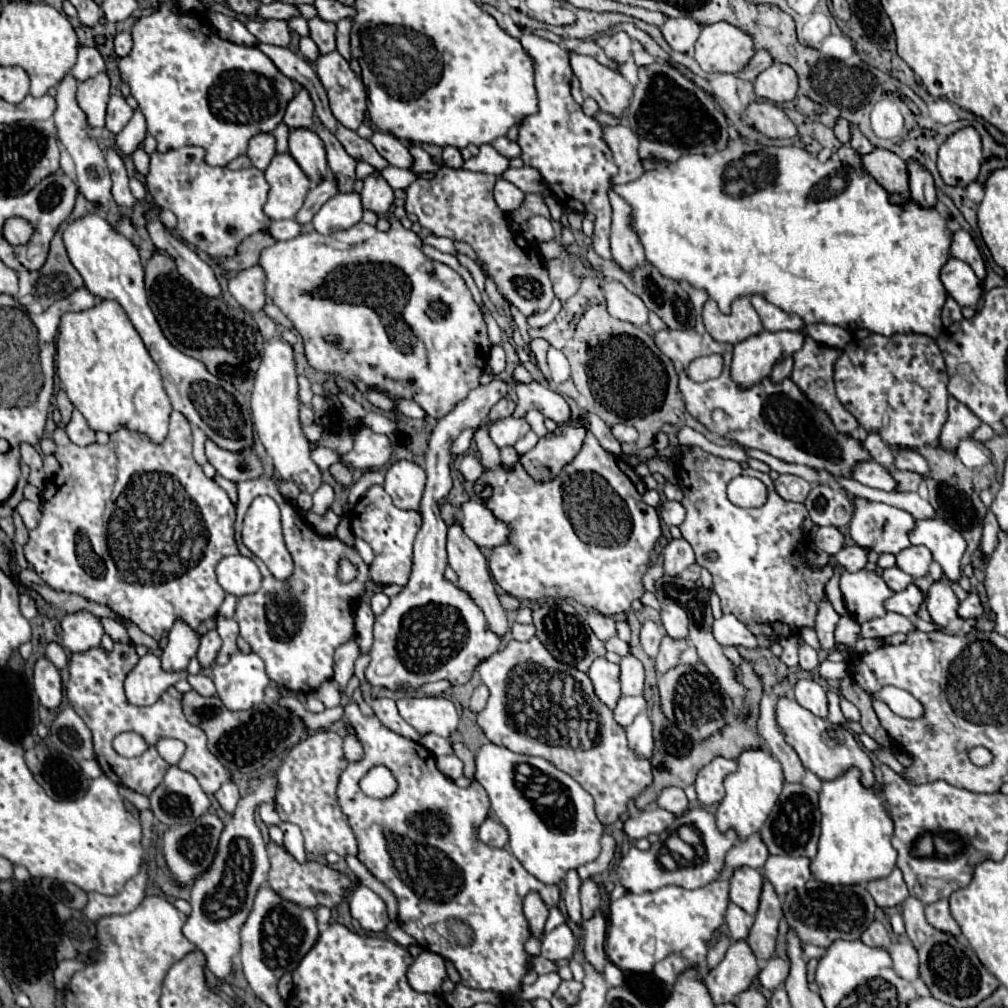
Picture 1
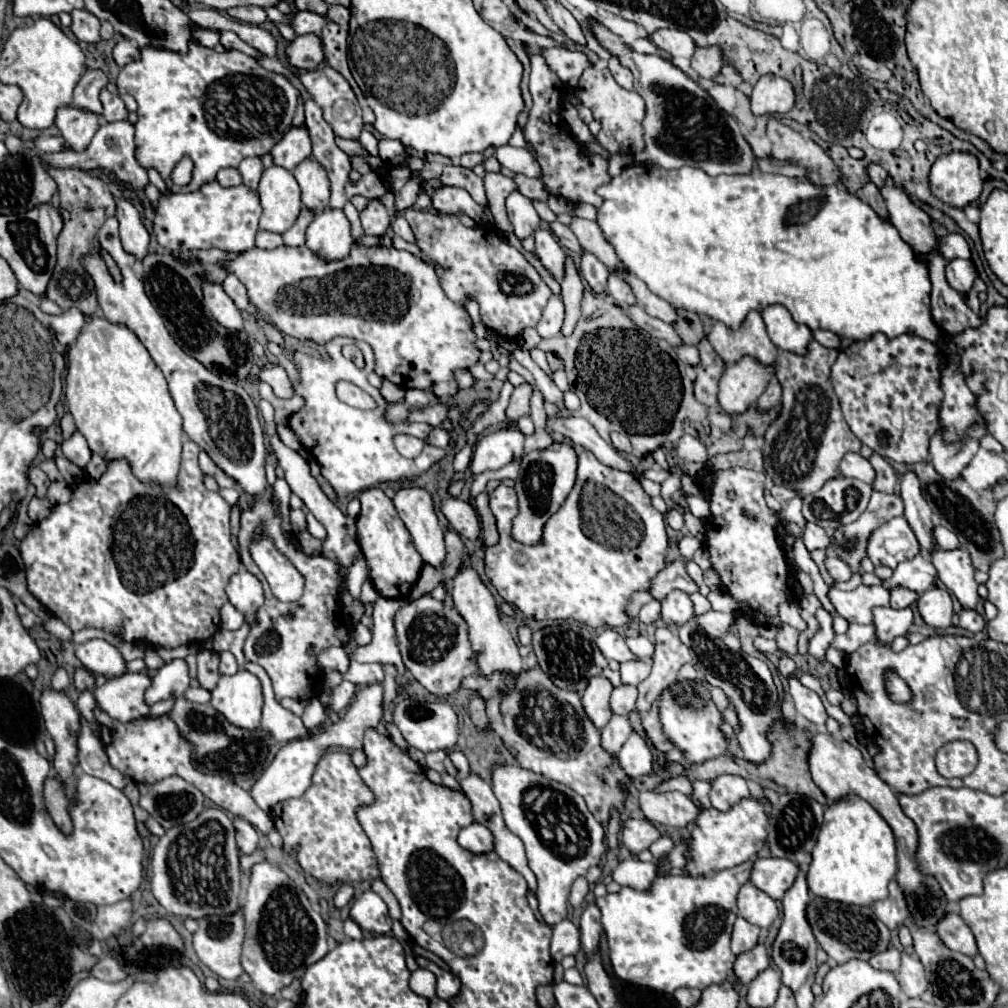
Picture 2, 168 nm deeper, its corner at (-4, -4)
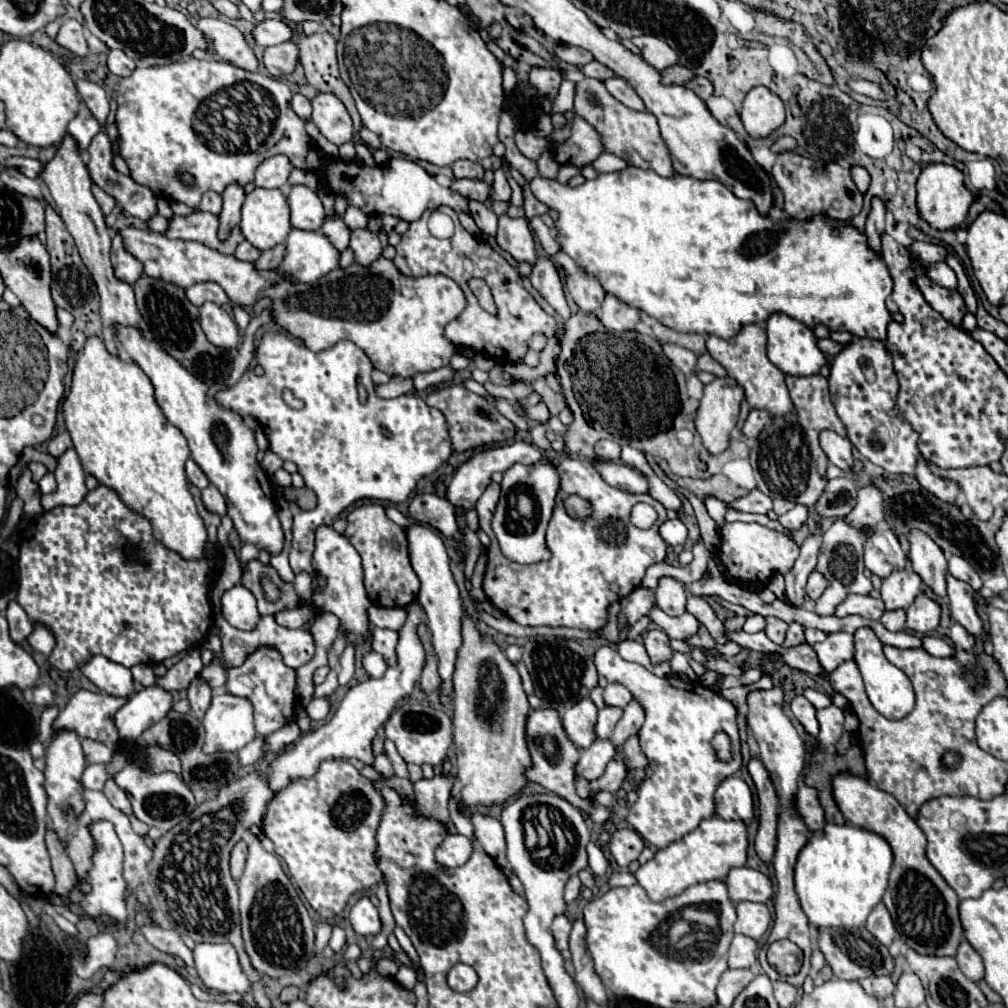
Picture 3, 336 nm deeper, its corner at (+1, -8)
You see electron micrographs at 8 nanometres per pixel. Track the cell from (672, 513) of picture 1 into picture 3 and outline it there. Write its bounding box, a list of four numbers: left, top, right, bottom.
[659,518,687,546]

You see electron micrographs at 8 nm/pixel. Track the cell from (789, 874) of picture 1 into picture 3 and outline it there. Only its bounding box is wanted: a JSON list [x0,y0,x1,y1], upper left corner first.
[727,868,773,904]

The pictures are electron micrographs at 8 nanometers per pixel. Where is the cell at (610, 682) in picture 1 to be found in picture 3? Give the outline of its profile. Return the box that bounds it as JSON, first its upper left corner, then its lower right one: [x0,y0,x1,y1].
[563,696,597,748]

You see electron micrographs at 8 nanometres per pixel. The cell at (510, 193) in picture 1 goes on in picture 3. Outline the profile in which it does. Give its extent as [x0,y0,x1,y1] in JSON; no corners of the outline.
[495,214,537,264]

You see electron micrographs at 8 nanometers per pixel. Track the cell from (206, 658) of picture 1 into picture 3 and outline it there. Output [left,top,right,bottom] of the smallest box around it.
[187,676,211,718]

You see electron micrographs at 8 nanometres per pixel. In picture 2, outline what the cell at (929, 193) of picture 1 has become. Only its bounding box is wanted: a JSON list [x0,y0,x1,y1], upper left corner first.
[928,248,982,334]

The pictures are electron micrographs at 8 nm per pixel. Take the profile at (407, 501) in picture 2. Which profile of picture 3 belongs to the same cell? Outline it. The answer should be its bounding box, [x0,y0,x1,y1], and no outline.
[405,524,463,692]

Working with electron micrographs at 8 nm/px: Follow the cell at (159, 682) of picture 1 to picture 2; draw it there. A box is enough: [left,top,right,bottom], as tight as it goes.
[94,672,150,722]

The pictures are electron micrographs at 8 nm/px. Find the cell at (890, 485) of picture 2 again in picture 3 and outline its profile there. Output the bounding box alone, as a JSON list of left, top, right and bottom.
[845,484,885,526]

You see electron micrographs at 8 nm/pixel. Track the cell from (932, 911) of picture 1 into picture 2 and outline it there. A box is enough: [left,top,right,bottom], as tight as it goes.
[938,912,978,958]

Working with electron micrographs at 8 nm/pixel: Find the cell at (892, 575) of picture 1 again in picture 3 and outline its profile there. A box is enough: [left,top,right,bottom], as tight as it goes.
[881,608,905,632]

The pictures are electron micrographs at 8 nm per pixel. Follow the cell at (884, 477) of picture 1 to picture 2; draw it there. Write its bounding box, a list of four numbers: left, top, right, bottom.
[840,452,874,484]

